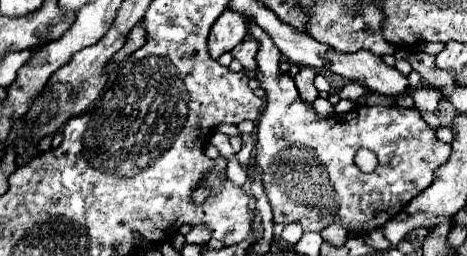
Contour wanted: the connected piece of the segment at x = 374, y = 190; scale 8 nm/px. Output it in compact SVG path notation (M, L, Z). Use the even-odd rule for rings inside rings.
M249 20L247 28L249 34L259 42L257 82L265 90L265 108L257 122L259 136L255 162L261 170L263 188L273 208L273 222L299 222L305 232L321 232L329 224L339 222L351 236L363 236L395 218L407 206L407 202L411 202L411 198L419 196L433 182L433 172L447 162L451 146L437 138L435 130L421 118L415 108L357 106L347 114L319 118L313 106L299 98L293 78L287 72L281 72L281 54L273 46L271 38L267 38L267 32L259 30L259 26L255 26L255 20ZM359 148L369 148L377 154L379 166L375 168L375 172L365 174L355 166L353 158Z

